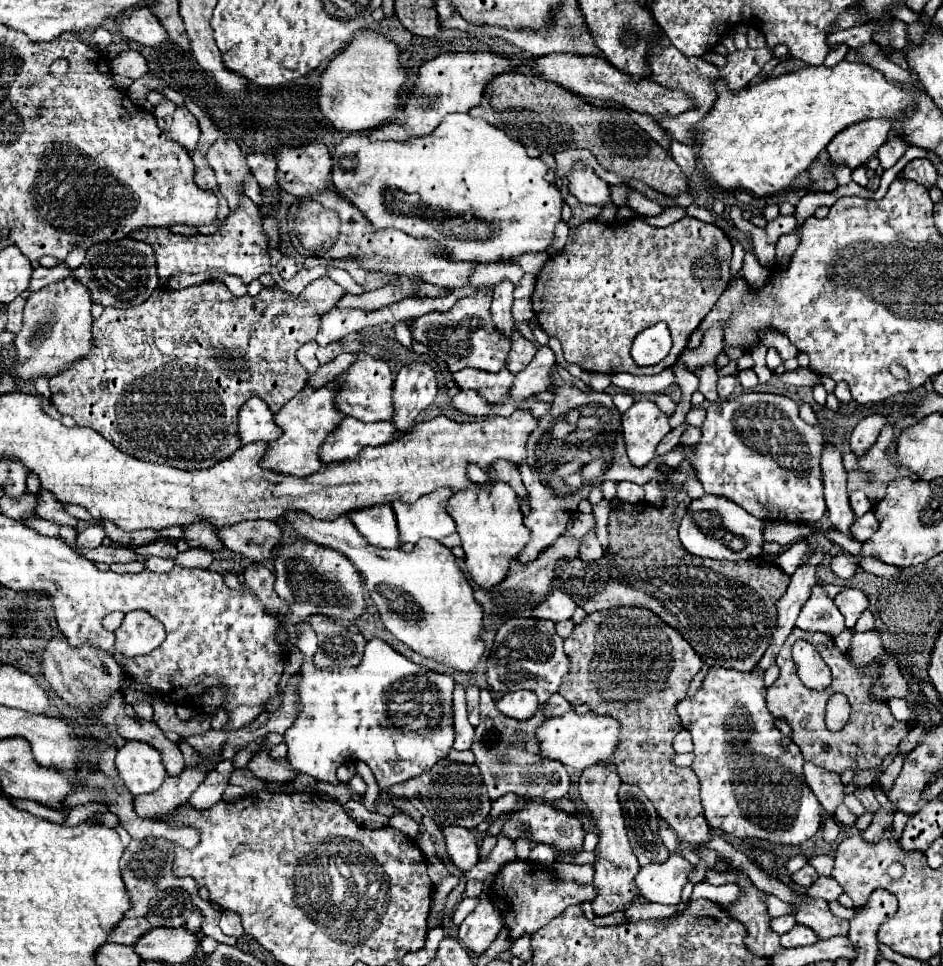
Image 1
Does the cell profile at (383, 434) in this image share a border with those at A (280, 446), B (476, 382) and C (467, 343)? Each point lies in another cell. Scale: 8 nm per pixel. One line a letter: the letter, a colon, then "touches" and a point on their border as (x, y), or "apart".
A: touches (325, 439)
B: apart
C: apart

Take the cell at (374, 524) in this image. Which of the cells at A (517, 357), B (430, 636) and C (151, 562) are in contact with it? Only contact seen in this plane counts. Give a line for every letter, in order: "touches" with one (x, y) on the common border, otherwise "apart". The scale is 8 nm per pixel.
A: apart
B: touches (368, 539)
C: apart

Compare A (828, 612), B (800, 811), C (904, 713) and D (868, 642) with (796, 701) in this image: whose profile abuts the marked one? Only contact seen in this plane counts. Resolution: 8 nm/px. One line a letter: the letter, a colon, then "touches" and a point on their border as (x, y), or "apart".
A: touches (814, 631)
B: touches (767, 706)
C: touches (893, 715)
D: touches (858, 667)

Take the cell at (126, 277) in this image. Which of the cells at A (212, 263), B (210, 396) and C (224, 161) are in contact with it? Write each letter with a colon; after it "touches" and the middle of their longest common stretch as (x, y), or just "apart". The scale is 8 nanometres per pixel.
A: touches (153, 255)
B: touches (133, 305)
C: apart

